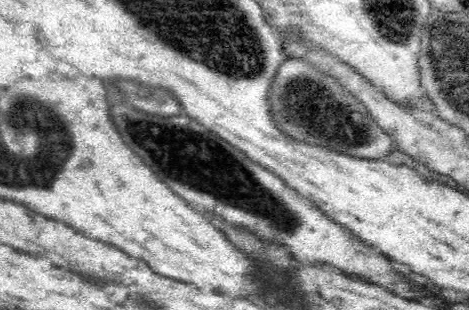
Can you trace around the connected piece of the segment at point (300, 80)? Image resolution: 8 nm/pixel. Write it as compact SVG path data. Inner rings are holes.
M286 56L266 94L273 124L291 140L323 146L333 152L368 161L385 161L398 150L393 135L374 117L367 105L335 75L325 73L303 57Z

